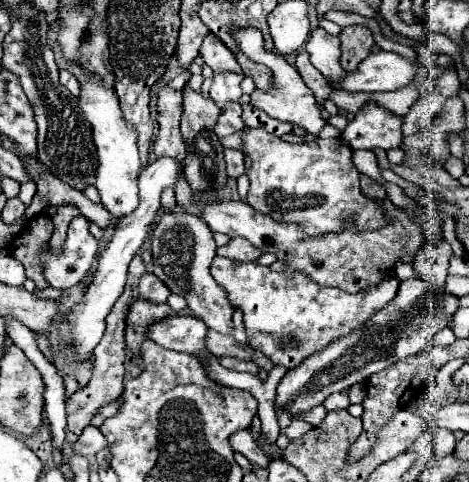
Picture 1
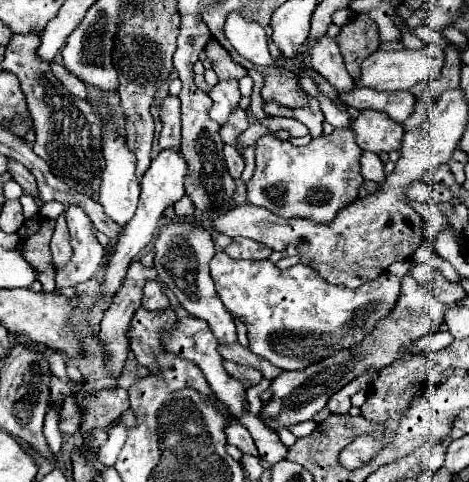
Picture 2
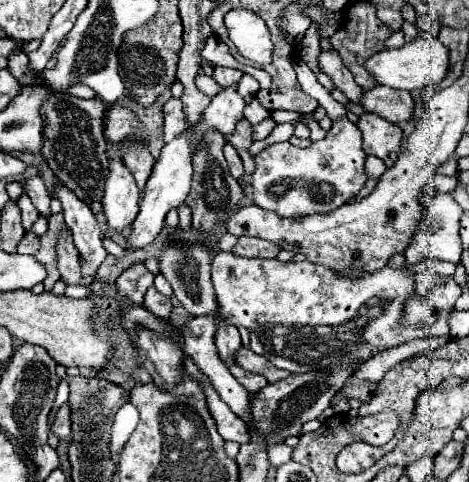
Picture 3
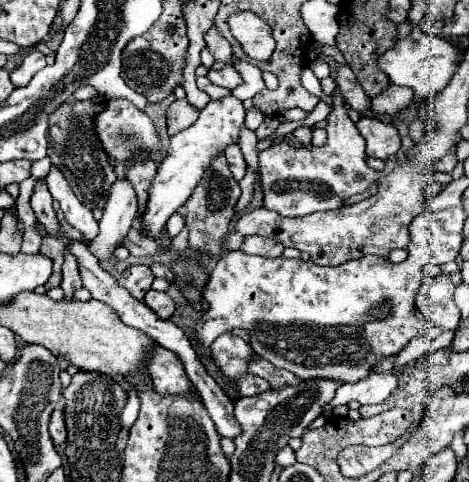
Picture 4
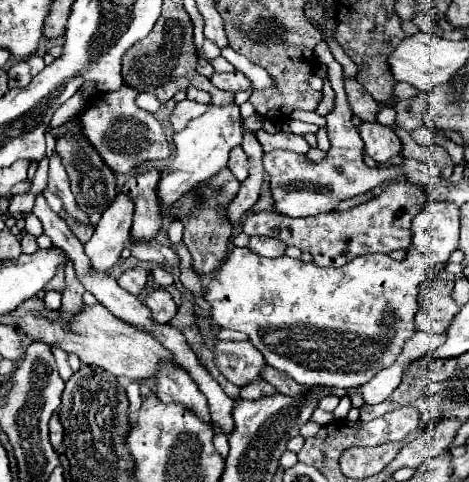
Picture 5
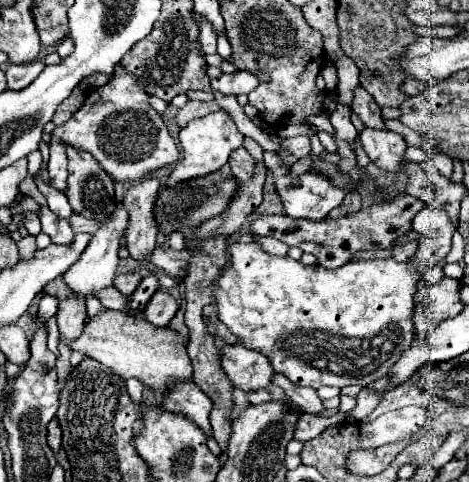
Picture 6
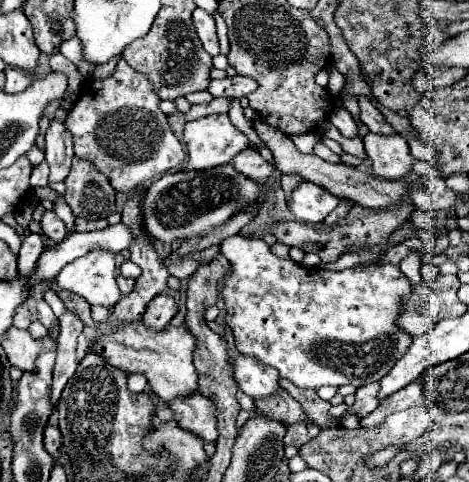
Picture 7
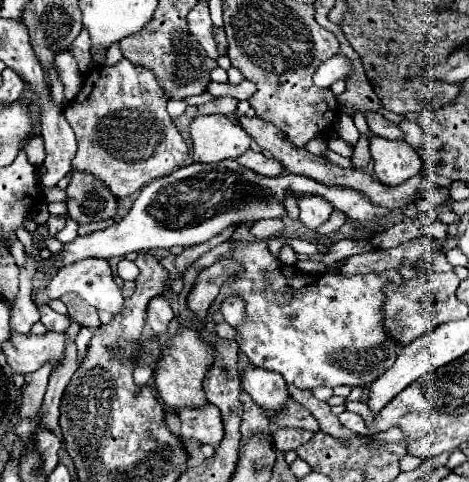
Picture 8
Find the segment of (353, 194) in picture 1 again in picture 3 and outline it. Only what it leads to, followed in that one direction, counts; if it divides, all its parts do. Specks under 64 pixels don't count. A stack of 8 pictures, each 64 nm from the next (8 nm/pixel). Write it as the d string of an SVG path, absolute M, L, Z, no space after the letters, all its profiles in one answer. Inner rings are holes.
M348 118L334 122L326 138L312 142L308 148L296 148L290 142L270 144L254 158L256 170L250 178L254 204L272 210L278 216L332 212L354 198L368 180L364 158L362 135Z

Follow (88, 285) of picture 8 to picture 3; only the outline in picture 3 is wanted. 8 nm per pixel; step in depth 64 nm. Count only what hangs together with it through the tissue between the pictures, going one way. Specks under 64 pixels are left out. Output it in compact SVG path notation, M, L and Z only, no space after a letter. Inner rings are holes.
M110 152L108 178L102 198L102 210L106 214L108 226L112 230L122 230L130 226L138 214L138 202L140 202L140 190L136 186L130 168L116 152Z

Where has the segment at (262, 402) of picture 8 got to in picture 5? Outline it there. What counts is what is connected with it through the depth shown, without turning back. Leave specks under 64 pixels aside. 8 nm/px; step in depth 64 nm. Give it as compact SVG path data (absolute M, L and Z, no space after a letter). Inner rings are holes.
M218 340L214 346L216 368L236 386L250 384L260 378L260 368L264 368L264 356L250 342Z

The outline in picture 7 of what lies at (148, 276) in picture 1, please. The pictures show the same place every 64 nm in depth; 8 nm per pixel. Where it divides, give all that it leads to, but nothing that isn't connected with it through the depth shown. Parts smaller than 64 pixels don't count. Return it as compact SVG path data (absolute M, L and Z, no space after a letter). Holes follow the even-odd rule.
M158 294L154 300L150 300L142 320L144 324L148 324L150 328L156 328L156 330L162 330L164 326L170 324L170 320L174 318L174 314L178 312L176 308L176 302L172 296L164 296L164 294Z

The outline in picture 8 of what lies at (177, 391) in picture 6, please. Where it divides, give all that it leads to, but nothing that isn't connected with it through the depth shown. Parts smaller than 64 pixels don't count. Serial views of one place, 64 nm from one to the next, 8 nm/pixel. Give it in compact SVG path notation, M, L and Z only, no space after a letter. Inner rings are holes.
M212 404L200 408L176 408L180 418L180 436L192 438L202 444L212 444L214 448L220 444L224 426L220 424L220 410Z

